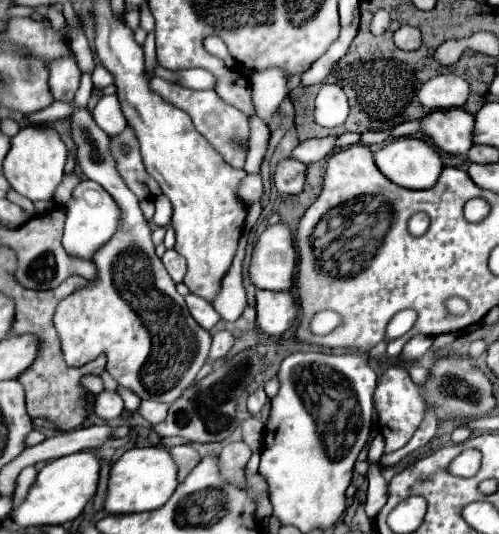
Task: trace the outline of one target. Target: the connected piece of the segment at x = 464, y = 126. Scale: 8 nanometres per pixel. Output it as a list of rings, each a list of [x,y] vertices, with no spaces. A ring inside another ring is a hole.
[[[452,108],[436,110],[420,120],[420,132],[442,152],[466,154],[472,148],[474,114]]]

